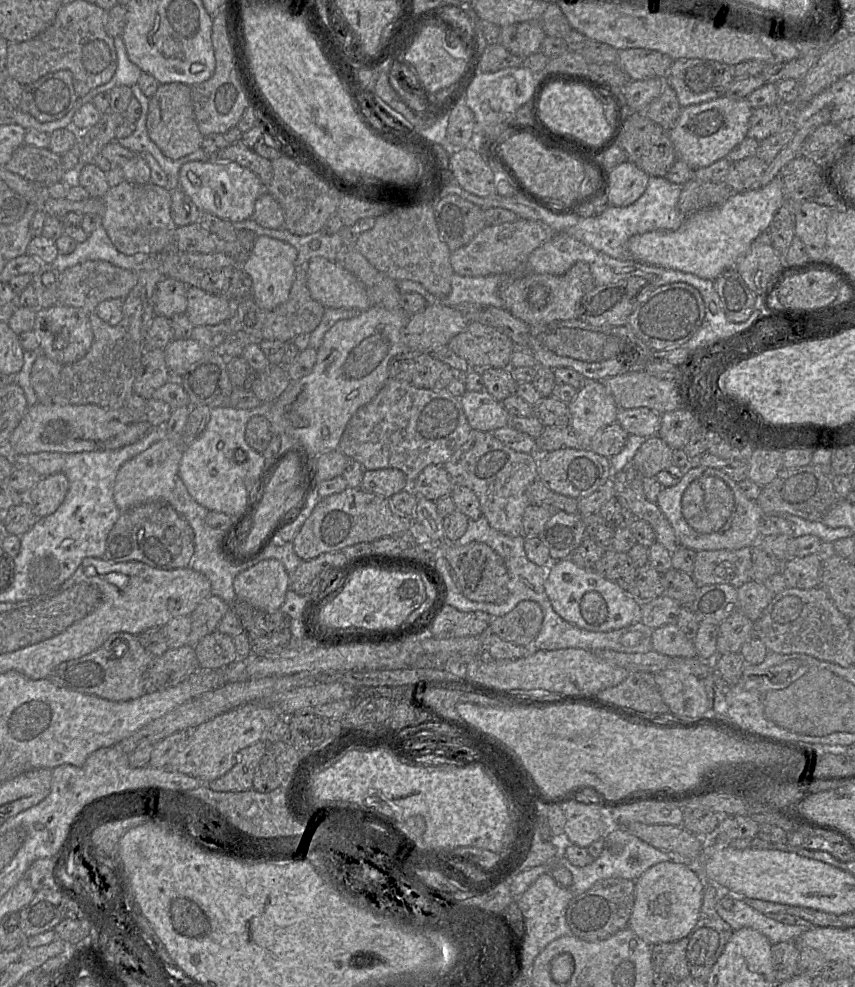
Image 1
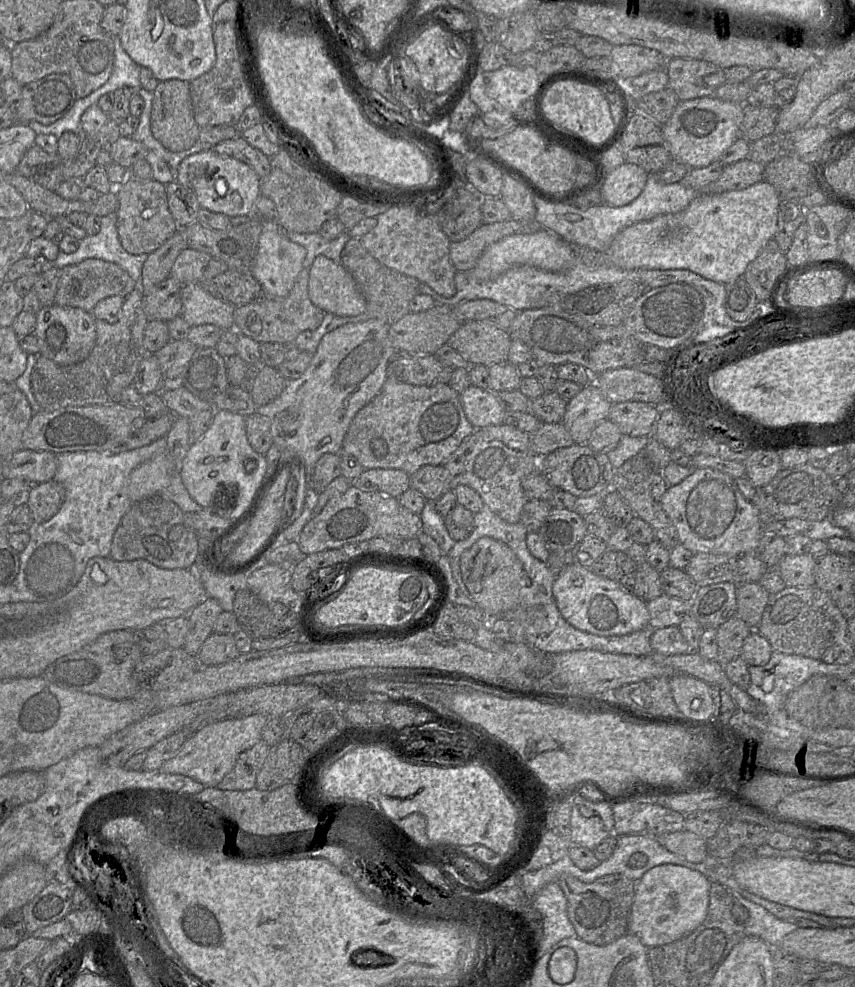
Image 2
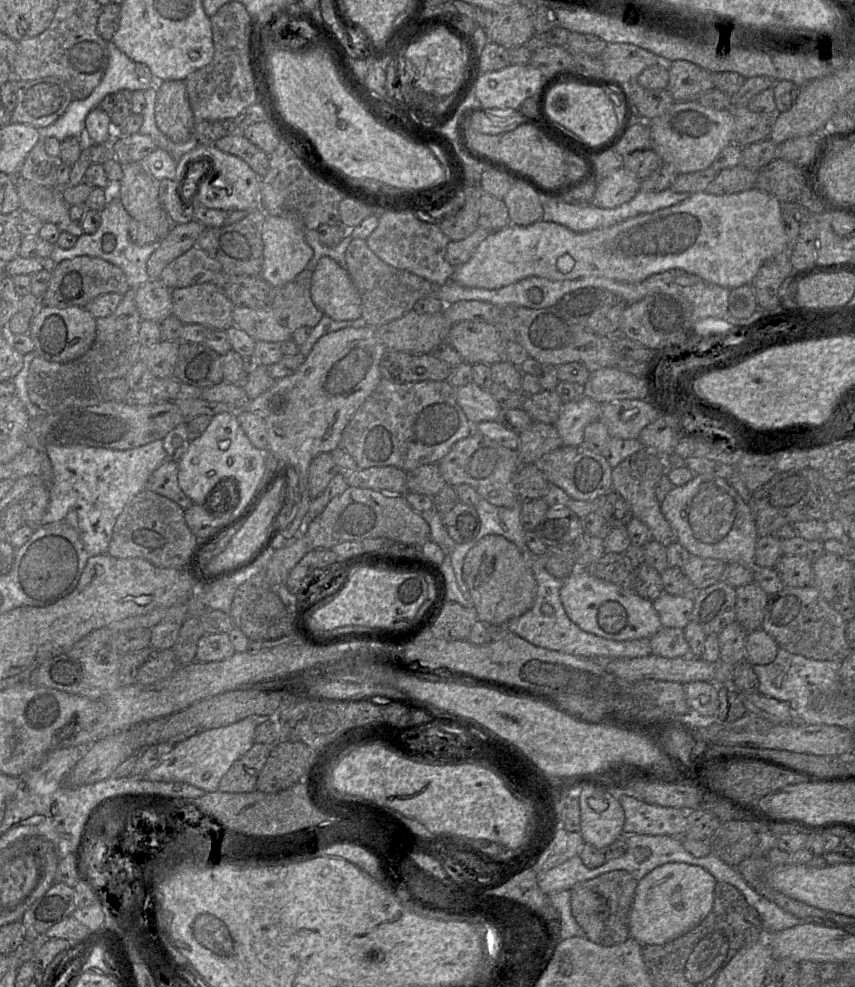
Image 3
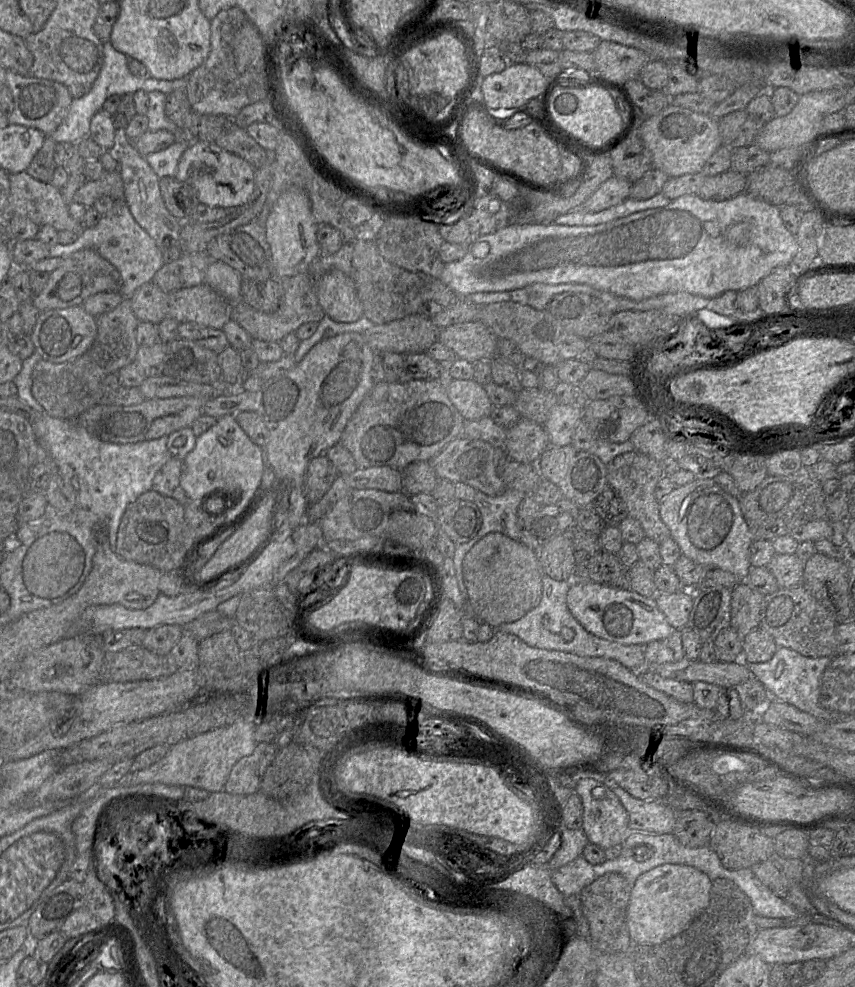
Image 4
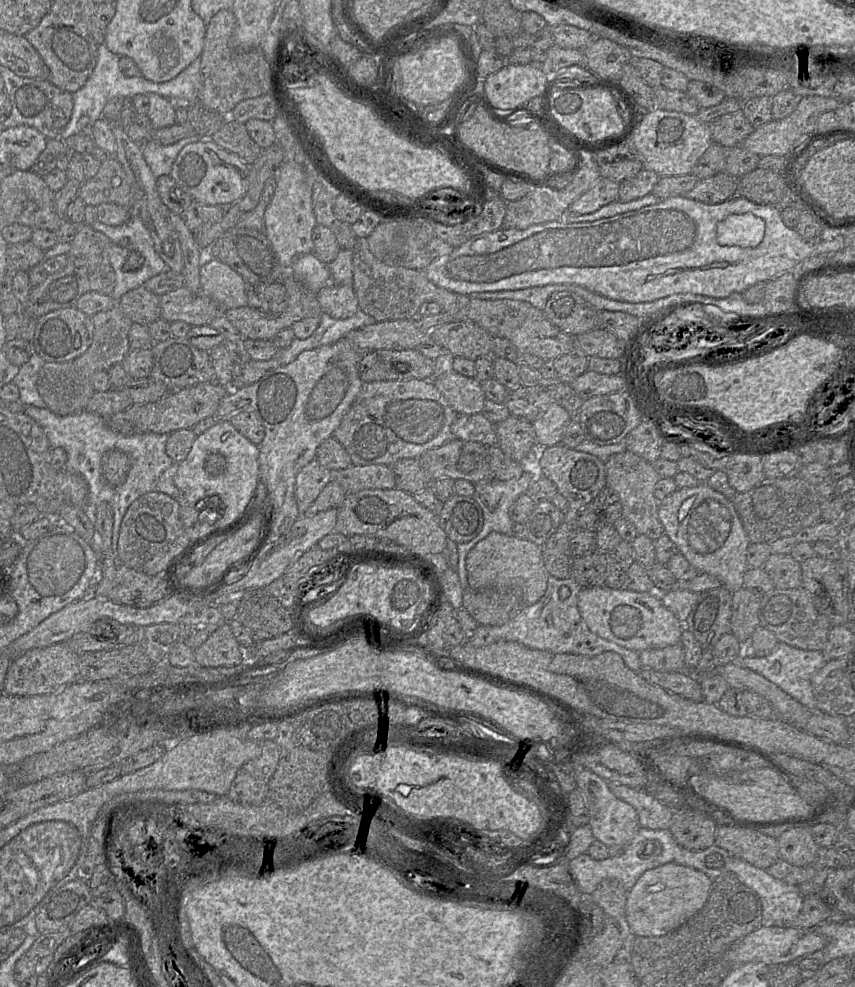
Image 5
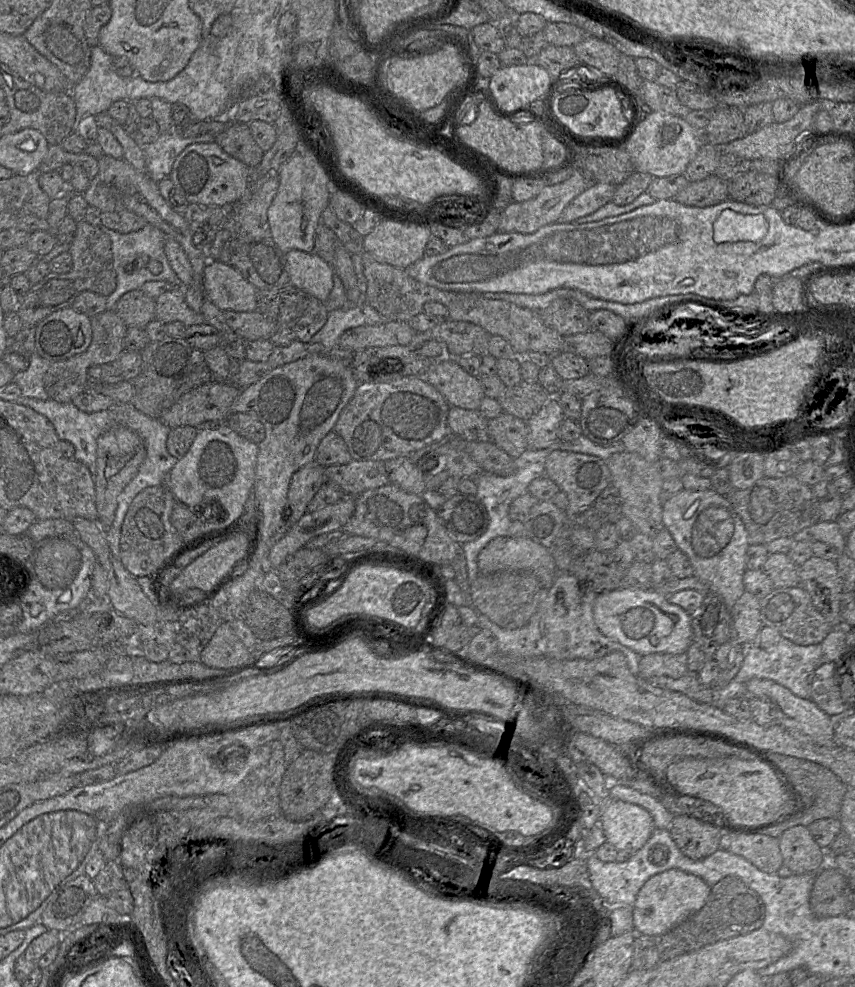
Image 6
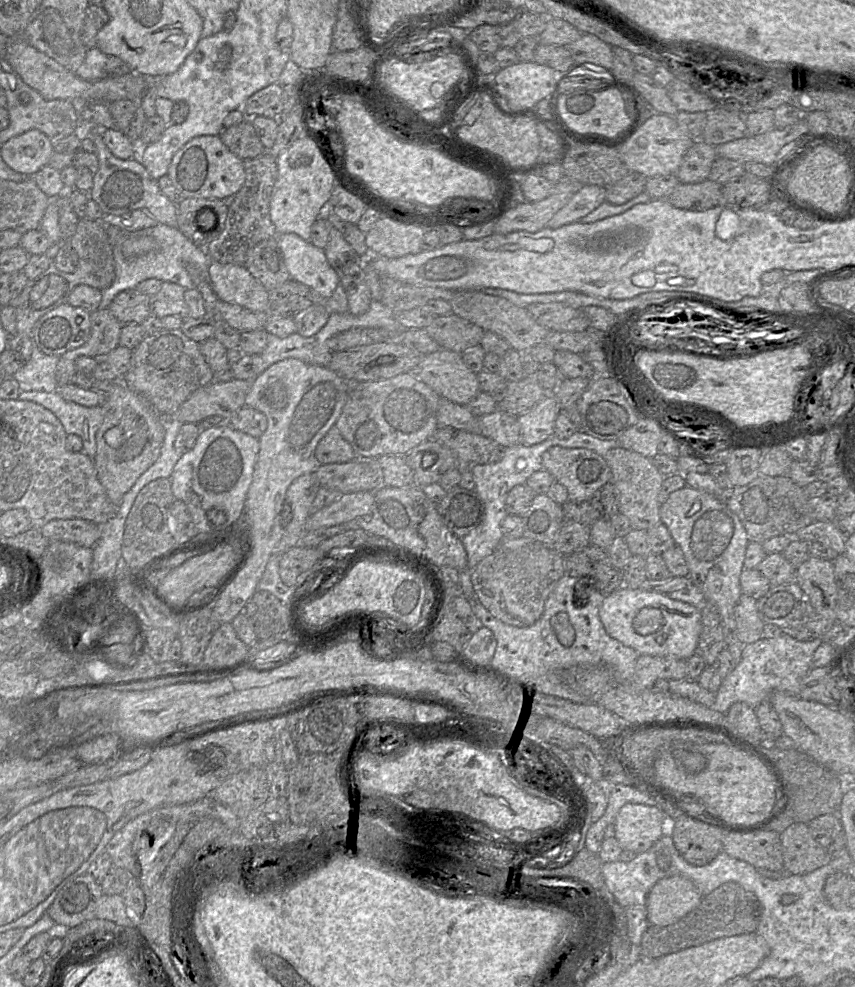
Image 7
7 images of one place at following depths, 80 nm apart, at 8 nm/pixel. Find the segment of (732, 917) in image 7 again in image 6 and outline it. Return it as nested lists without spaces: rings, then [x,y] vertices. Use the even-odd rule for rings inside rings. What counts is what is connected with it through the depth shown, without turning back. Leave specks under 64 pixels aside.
[[[726,876],[711,887],[703,907],[670,931],[660,935],[635,934],[632,970],[648,970],[703,946],[747,934],[764,921],[760,896],[736,876]]]

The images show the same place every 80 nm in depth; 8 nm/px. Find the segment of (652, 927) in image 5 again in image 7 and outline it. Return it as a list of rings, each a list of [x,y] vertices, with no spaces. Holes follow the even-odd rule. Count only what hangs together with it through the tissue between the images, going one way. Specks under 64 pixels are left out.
[[[683,876],[658,880],[649,891],[645,909],[650,925],[667,926],[695,909],[703,895],[695,884]]]

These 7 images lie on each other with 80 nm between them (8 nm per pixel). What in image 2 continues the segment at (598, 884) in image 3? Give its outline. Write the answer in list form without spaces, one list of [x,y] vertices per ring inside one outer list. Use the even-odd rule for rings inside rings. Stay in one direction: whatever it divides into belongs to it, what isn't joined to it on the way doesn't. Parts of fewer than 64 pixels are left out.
[[[562,874],[556,883],[568,901],[568,917],[576,936],[593,945],[606,945],[628,932],[628,922],[635,893],[635,881],[619,874],[584,883],[570,874]]]

